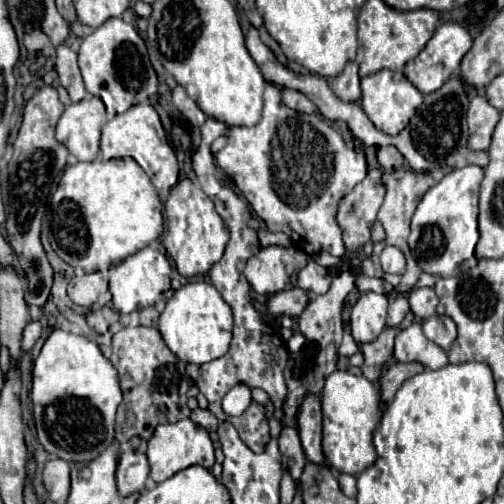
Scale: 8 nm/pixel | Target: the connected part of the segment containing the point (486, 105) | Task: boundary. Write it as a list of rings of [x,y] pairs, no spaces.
[[[473,95],[469,105],[469,145],[473,149],[487,151],[491,145],[491,135],[495,131],[495,125],[501,117],[501,111],[495,109],[485,97]]]

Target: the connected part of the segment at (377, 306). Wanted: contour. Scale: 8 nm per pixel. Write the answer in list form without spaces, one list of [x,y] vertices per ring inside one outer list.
[[[361,293],[351,309],[351,333],[357,343],[373,341],[385,327],[389,299],[385,293]]]

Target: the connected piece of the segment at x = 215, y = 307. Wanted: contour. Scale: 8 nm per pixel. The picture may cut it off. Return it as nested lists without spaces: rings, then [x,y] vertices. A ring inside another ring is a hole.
[[[193,281],[177,289],[159,317],[159,333],[163,335],[165,345],[185,363],[201,365],[223,357],[229,351],[231,329],[231,307],[223,301],[219,291],[207,281]]]

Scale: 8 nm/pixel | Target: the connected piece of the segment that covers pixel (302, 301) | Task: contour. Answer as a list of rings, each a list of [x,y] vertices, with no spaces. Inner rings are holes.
[[[291,287],[291,289],[285,289],[285,291],[279,291],[277,295],[273,295],[269,299],[269,313],[271,317],[277,317],[277,315],[291,315],[291,317],[299,317],[305,307],[309,303],[309,293],[305,289],[299,289],[299,287]]]

